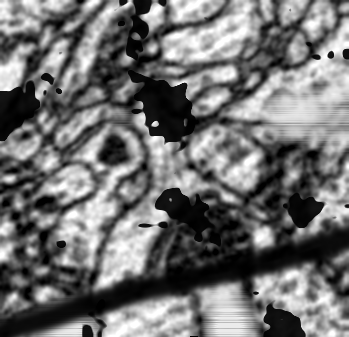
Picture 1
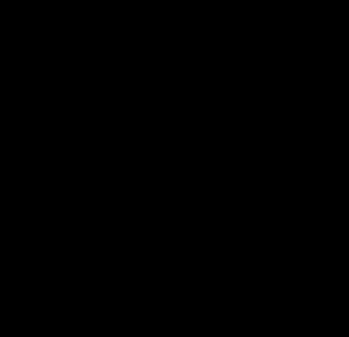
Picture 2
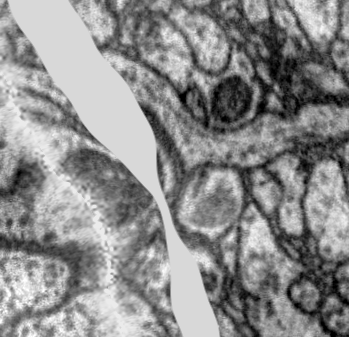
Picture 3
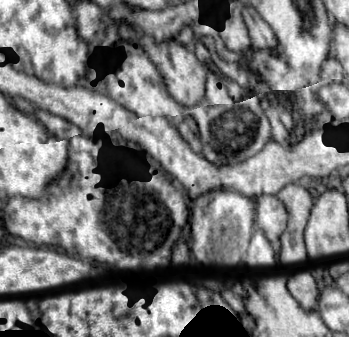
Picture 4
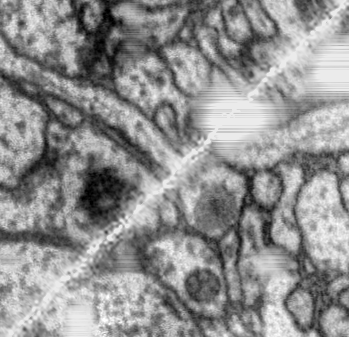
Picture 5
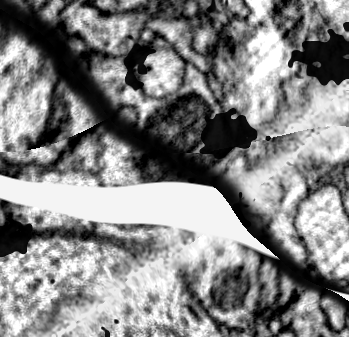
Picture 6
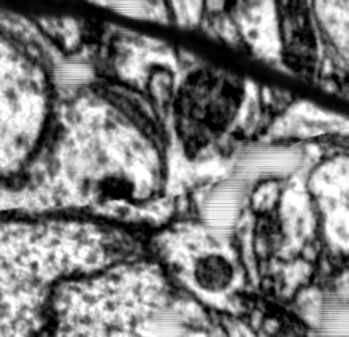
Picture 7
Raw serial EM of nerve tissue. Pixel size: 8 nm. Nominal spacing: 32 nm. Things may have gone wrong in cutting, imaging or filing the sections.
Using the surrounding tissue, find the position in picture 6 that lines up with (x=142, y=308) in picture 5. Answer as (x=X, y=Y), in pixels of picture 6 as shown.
(x=169, y=308)

